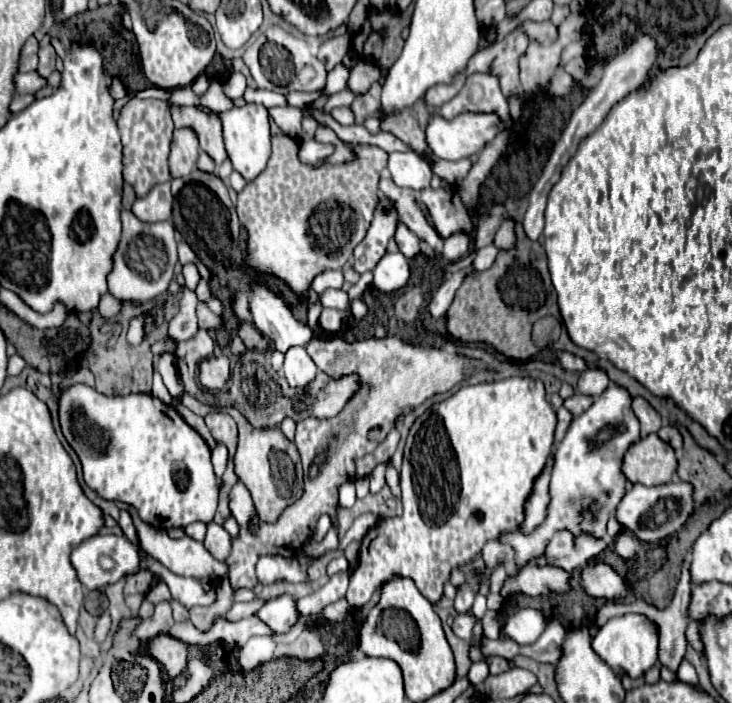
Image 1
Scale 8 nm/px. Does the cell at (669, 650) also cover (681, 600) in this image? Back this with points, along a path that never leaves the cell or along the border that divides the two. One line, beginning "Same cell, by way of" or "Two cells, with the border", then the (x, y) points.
Same cell, by way of (669, 649)

